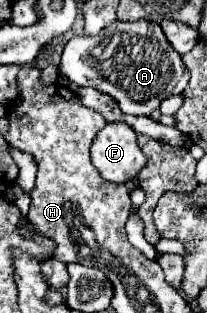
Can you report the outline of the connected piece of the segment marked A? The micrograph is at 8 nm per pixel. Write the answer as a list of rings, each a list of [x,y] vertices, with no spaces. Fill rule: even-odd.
[[[113,21],[97,35],[73,37],[63,49],[59,75],[109,93],[129,115],[151,115],[163,99],[181,93],[189,81],[181,55],[169,45],[161,27],[149,21]]]

